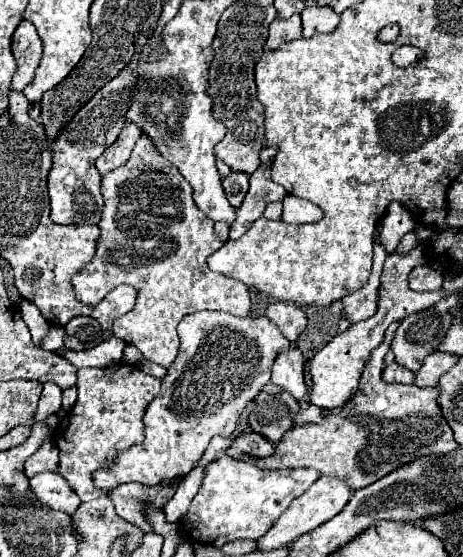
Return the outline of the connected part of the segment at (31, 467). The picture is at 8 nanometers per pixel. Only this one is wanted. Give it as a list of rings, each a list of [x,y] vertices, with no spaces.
[[[52,436],[44,440],[44,444],[24,462],[24,472],[26,474],[38,474],[38,472],[54,472],[58,464],[58,452]]]

